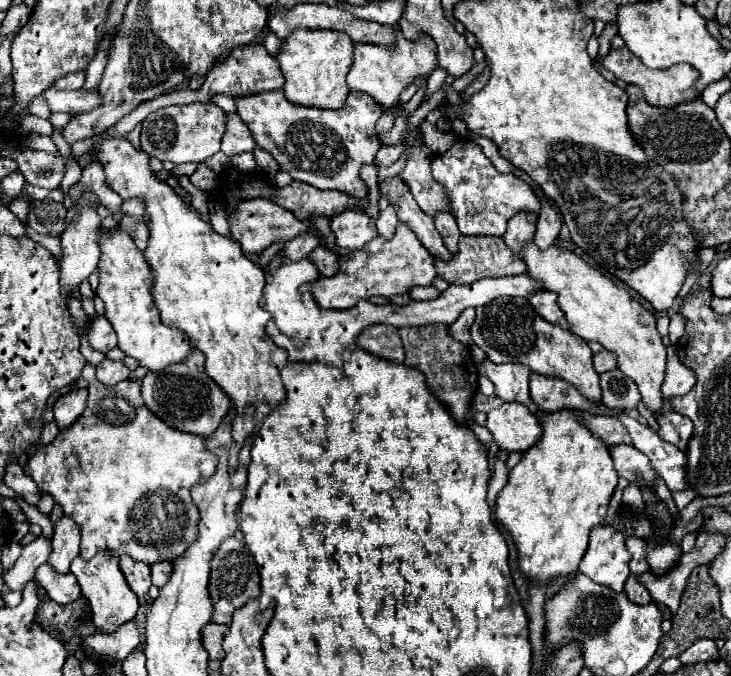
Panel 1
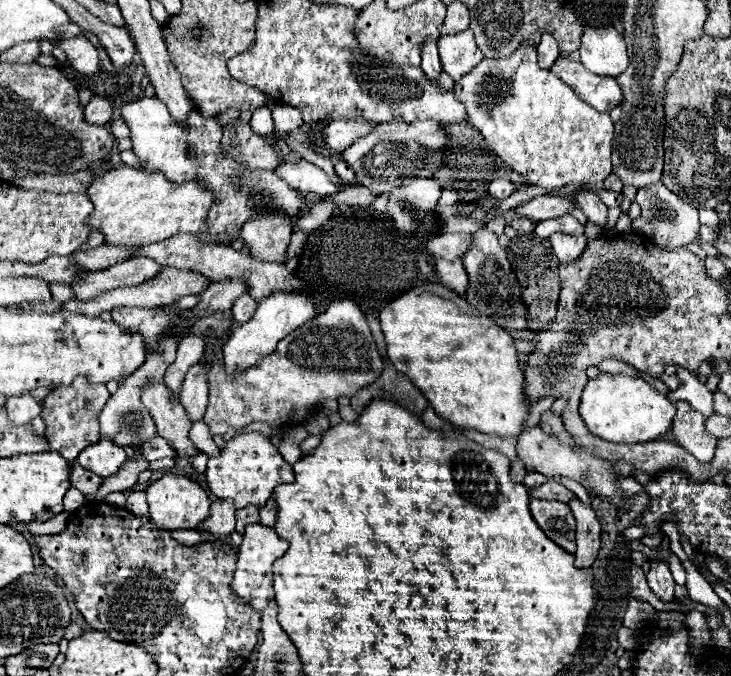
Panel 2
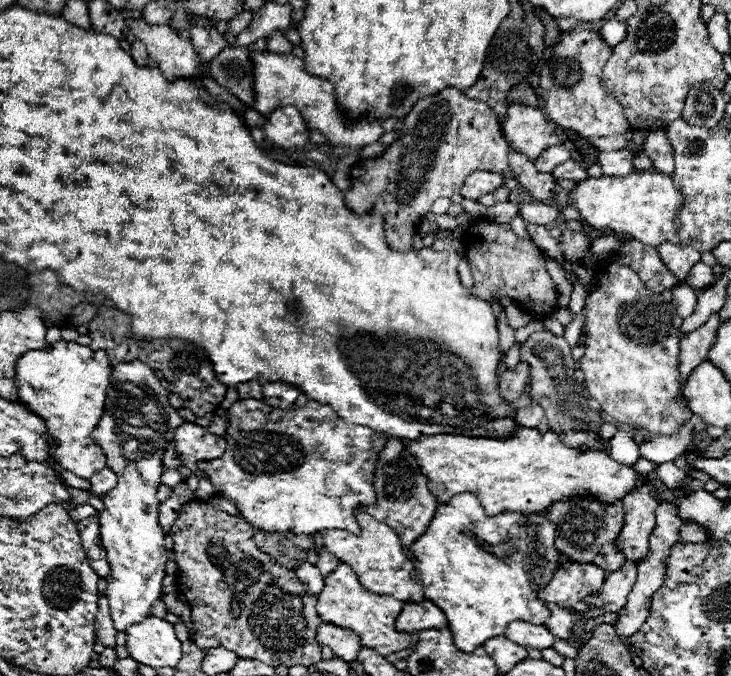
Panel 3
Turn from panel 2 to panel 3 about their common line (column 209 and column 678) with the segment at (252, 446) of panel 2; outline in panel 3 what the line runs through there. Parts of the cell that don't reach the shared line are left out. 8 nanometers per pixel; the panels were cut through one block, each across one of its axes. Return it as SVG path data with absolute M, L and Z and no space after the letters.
M678 458L676 462L666 462L666 464L660 464L658 466L658 478L670 488L670 490L676 490L682 482L682 478L686 476L686 470L690 468L690 464L682 458Z

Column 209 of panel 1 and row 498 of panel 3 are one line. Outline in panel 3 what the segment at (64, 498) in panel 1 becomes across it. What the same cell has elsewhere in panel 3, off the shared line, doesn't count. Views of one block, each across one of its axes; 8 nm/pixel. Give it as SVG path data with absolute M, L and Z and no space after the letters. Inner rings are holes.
M470 492L456 494L448 502L438 504L432 522L410 546L410 552L414 556L416 572L420 572L424 594L446 614L448 630L452 632L458 650L472 652L488 638L504 636L504 630L512 620L526 620L532 624L544 624L548 620L550 612L546 604L538 600L538 592L548 586L558 568L560 552L556 550L554 540L556 528L544 512L500 512L498 516L486 516L478 496ZM484 544L492 550L486 550Z

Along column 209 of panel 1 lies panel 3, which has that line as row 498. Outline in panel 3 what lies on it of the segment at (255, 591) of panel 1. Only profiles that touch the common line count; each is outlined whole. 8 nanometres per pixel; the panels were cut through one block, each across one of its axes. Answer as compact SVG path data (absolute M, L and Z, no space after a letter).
M590 498L574 502L556 502L546 510L548 518L556 524L556 548L562 554L570 554L576 562L592 562L604 544L614 542L624 526L622 502L600 504Z

